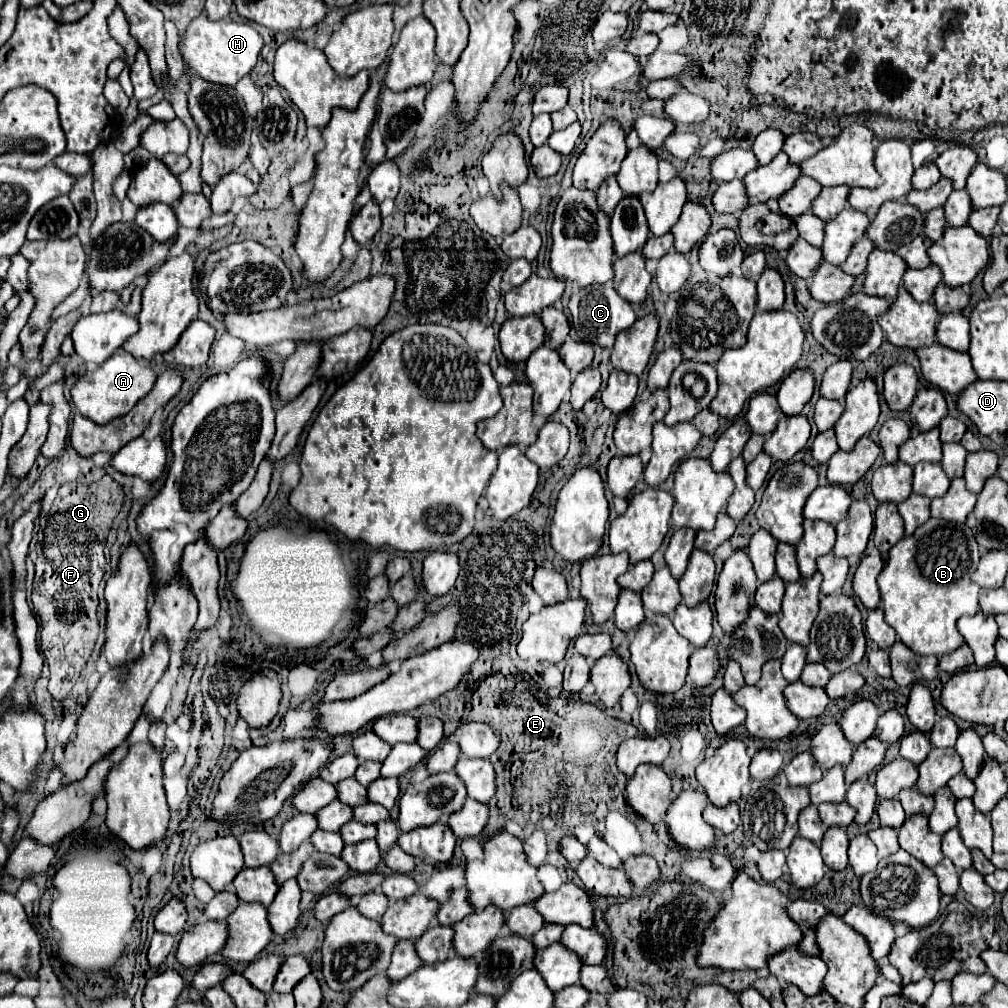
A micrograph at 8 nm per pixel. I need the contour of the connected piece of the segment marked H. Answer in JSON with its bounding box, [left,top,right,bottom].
[179,15,263,87]

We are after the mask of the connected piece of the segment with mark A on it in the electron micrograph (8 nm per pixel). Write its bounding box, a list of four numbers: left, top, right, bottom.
[71,349,157,425]

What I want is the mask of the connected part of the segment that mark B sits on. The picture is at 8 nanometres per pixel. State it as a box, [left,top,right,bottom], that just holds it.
[877,519,979,655]

